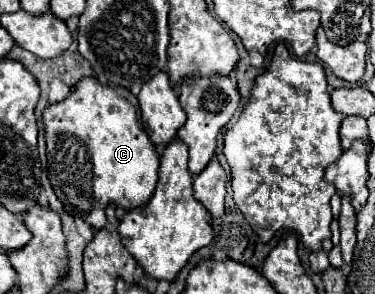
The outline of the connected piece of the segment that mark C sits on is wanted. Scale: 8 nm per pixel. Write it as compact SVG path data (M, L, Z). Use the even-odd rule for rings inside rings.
M95 77L81 79L71 93L43 111L49 181L65 211L81 217L91 227L105 225L105 207L115 203L123 209L145 205L157 185L159 155L143 131L137 109Z

